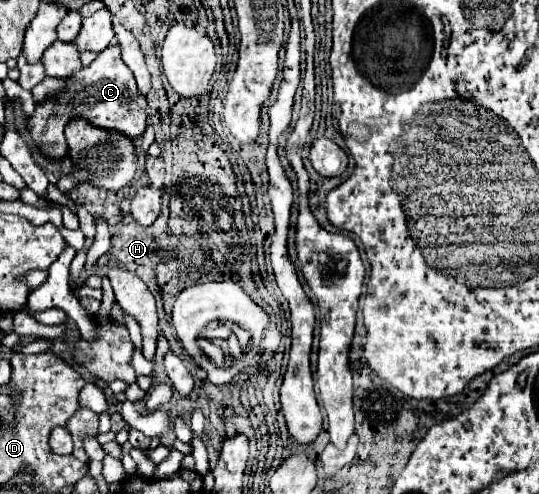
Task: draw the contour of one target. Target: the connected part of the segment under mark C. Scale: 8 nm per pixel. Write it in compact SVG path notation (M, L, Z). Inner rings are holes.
M110 46L102 50L90 66L72 74L72 78L66 78L64 82L66 82L66 88L60 94L40 102L34 114L26 122L26 130L30 132L36 148L40 148L40 152L48 160L62 160L68 156L64 128L68 126L72 118L80 118L80 116L84 118L86 114L90 114L90 118L86 116L86 122L90 122L92 126L126 134L130 140L138 140L144 134L148 126L146 96L138 94L138 88L134 86L134 76L130 74L130 68L122 62L118 46ZM88 104L90 104L90 110L88 110Z

